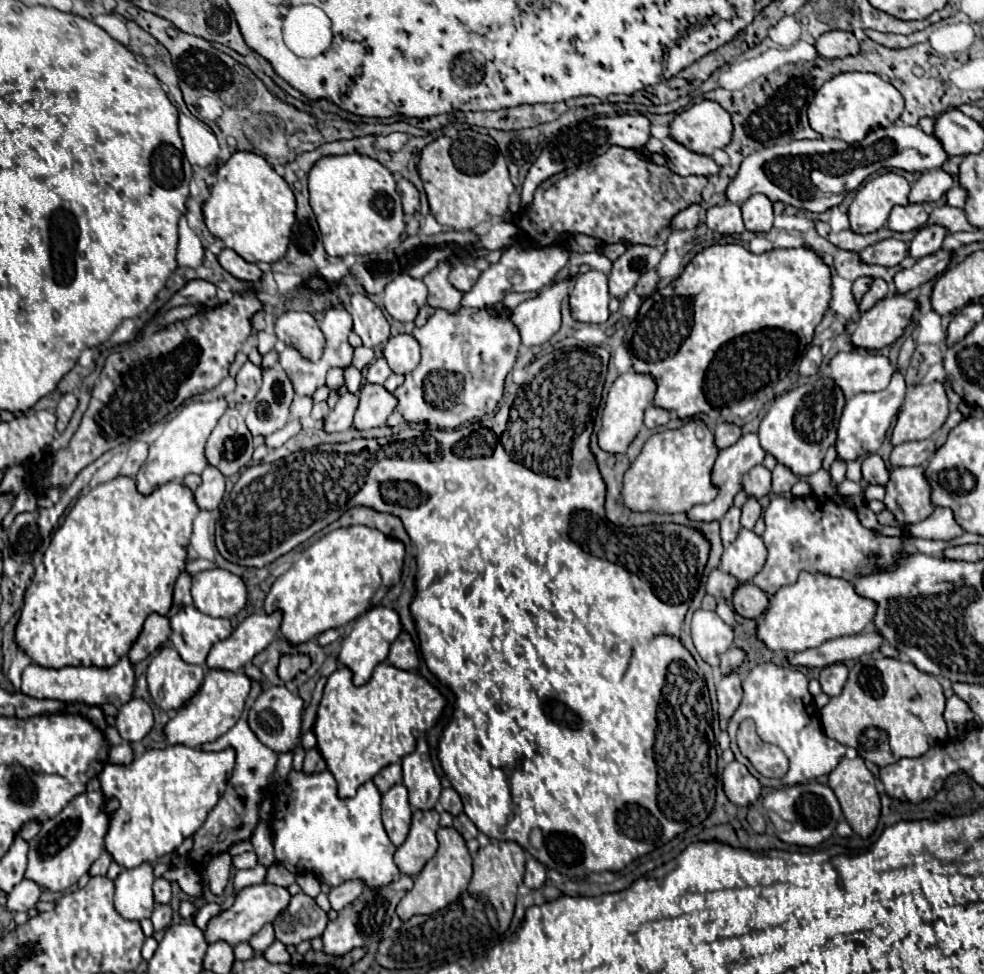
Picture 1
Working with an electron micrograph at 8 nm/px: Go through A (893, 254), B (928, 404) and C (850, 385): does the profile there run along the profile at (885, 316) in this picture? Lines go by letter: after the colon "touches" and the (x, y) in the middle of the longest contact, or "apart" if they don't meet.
A: apart
B: apart
C: touches (865, 350)

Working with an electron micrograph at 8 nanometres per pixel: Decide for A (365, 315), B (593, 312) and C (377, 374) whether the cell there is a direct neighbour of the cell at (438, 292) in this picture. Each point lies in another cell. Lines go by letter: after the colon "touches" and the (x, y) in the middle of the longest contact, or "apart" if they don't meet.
A: apart
B: apart
C: apart

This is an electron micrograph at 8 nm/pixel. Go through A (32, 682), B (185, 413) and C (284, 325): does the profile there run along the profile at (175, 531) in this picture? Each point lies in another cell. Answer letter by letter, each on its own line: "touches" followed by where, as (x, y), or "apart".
A: touches (77, 666)
B: touches (154, 488)
C: apart

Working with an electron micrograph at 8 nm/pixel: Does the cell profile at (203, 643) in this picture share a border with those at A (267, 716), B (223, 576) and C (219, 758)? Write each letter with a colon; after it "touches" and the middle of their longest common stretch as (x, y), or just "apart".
A: apart
B: touches (208, 614)
C: apart

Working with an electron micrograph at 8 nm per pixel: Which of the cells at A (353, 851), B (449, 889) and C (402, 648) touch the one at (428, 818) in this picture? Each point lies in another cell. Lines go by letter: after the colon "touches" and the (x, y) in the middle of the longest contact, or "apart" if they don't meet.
A: touches (395, 862)
B: touches (433, 855)
C: apart

